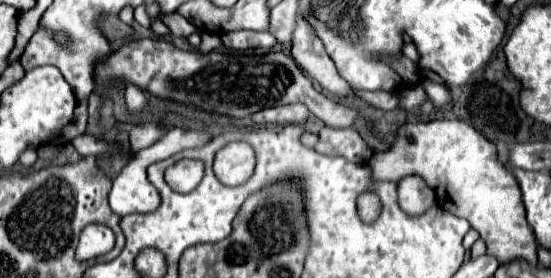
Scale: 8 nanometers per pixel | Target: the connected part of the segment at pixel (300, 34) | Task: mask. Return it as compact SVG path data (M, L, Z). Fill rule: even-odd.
M296 17L296 29L292 33L292 57L324 89L340 97L352 97L350 85L338 75L334 63L322 49L322 41L318 41L314 27L306 25L304 17Z

